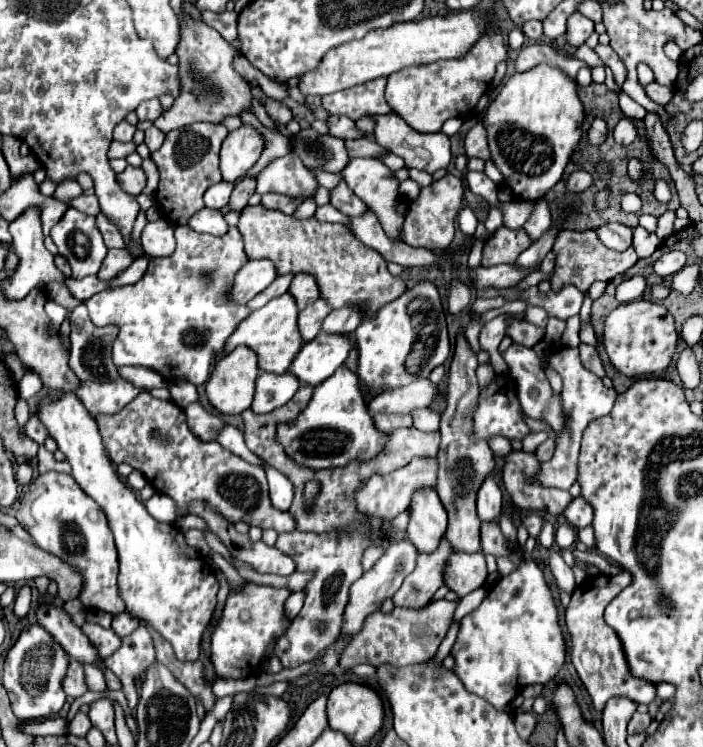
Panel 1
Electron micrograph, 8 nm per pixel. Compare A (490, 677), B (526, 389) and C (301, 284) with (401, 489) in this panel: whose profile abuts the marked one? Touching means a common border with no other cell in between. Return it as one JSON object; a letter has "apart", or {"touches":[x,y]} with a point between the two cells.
{"A":"apart","B":"apart","C":"apart"}

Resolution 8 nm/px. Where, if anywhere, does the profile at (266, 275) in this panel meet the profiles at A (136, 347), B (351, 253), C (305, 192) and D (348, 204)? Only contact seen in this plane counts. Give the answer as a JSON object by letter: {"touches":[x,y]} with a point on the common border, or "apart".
{"A":{"touches":[232,288]},"B":{"touches":[269,260]},"C":"apart","D":"apart"}

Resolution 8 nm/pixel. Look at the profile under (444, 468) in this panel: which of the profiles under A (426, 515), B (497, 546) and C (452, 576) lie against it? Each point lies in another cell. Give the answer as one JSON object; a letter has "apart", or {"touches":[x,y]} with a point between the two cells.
{"A":{"touches":[445,510]},"B":{"touches":[480,536]},"C":{"touches":[466,552]}}

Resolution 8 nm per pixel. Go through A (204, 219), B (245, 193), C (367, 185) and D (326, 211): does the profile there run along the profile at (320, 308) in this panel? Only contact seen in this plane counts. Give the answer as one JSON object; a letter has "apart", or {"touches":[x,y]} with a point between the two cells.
{"A":"apart","B":"apart","C":"apart","D":"apart"}

